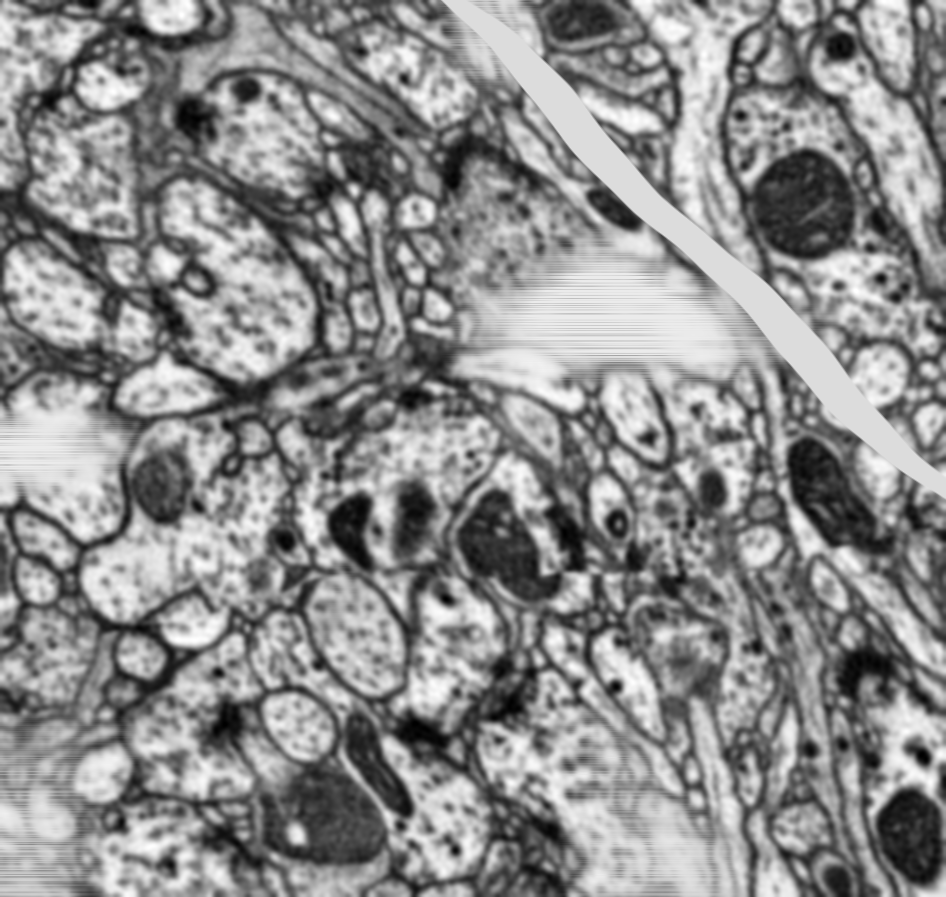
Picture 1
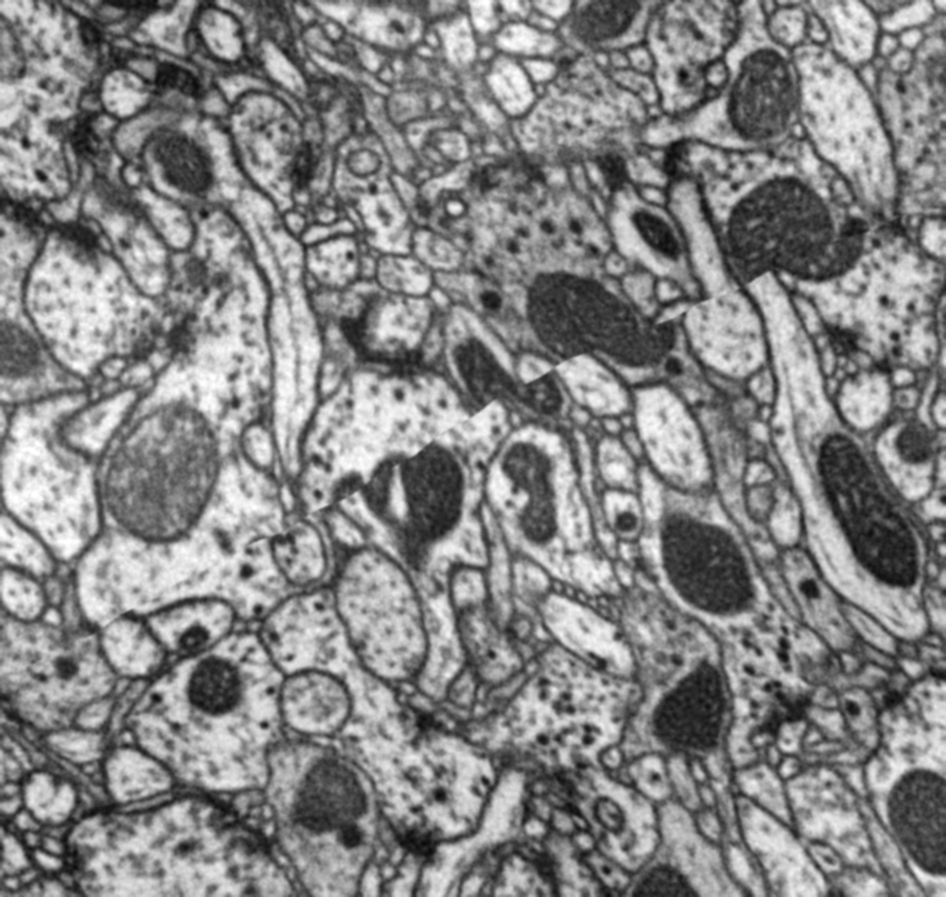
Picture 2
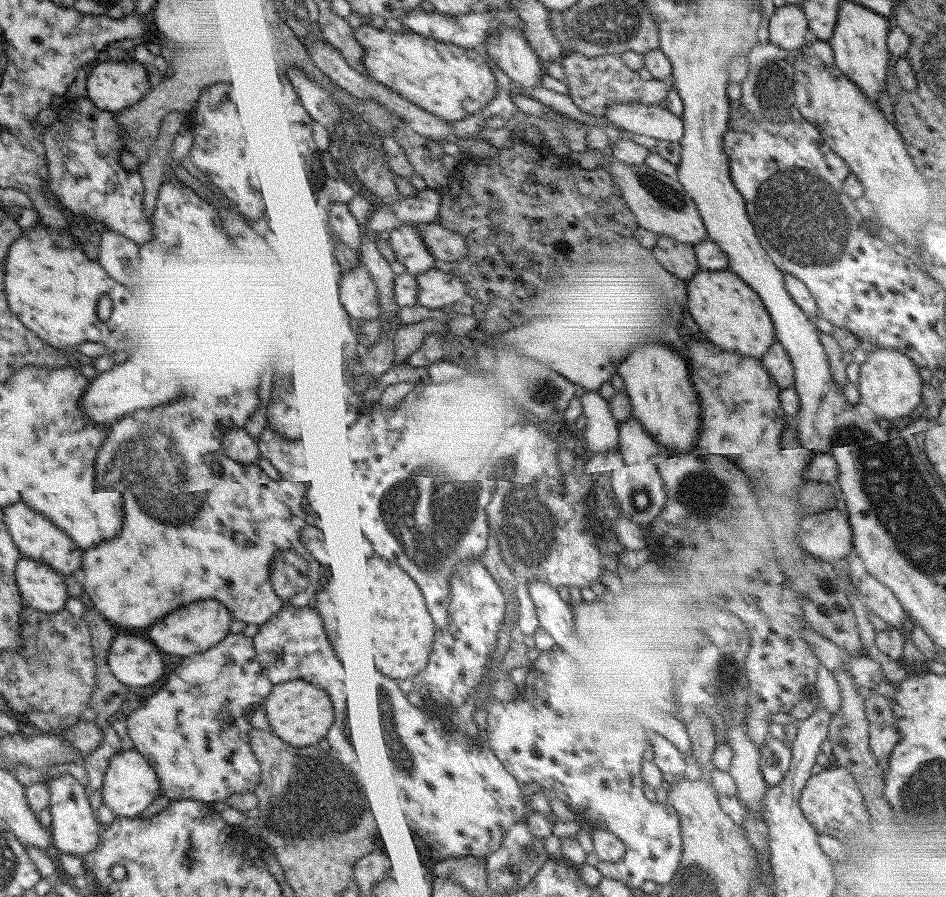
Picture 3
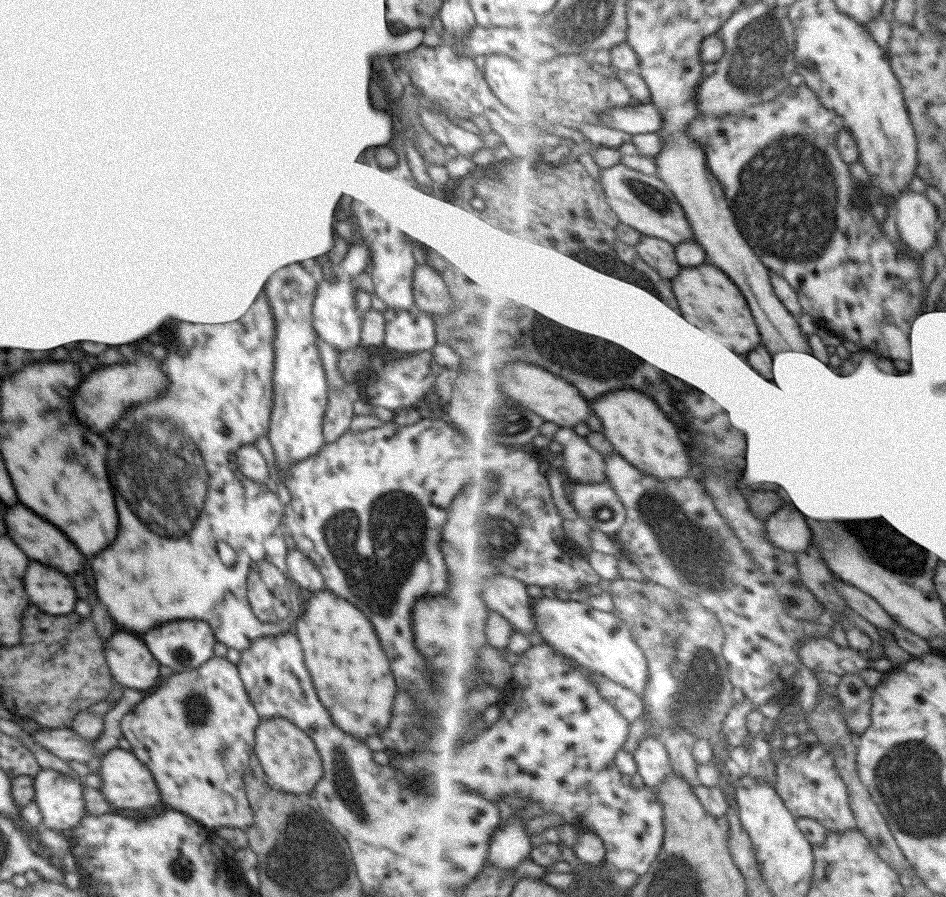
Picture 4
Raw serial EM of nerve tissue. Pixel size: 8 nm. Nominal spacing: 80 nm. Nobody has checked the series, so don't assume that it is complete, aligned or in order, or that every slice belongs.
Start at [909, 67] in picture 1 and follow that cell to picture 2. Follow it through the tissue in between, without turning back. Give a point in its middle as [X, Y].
[853, 28]

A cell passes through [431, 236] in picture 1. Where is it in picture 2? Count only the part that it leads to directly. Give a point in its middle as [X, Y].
[432, 249]

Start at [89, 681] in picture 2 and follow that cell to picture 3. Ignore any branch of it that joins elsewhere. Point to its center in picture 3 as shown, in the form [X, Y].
[47, 684]

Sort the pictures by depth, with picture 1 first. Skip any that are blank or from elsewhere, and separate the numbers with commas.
1, 3, 4, 2

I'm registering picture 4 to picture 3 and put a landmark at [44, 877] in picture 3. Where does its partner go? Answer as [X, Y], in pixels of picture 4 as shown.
[33, 861]

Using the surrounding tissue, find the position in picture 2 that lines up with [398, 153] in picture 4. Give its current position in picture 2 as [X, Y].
[373, 161]

